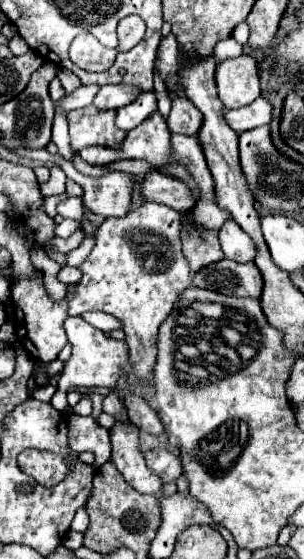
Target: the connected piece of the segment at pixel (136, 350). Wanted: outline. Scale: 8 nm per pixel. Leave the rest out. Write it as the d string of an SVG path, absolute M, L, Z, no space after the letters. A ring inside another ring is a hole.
M145 203L127 217L107 217L95 231L97 243L81 263L83 277L69 303L69 315L103 311L123 323L129 345L129 363L143 385L145 395L153 393L153 367L157 359L157 333L171 313L179 295L191 285L191 271L181 249L179 213L167 205Z

